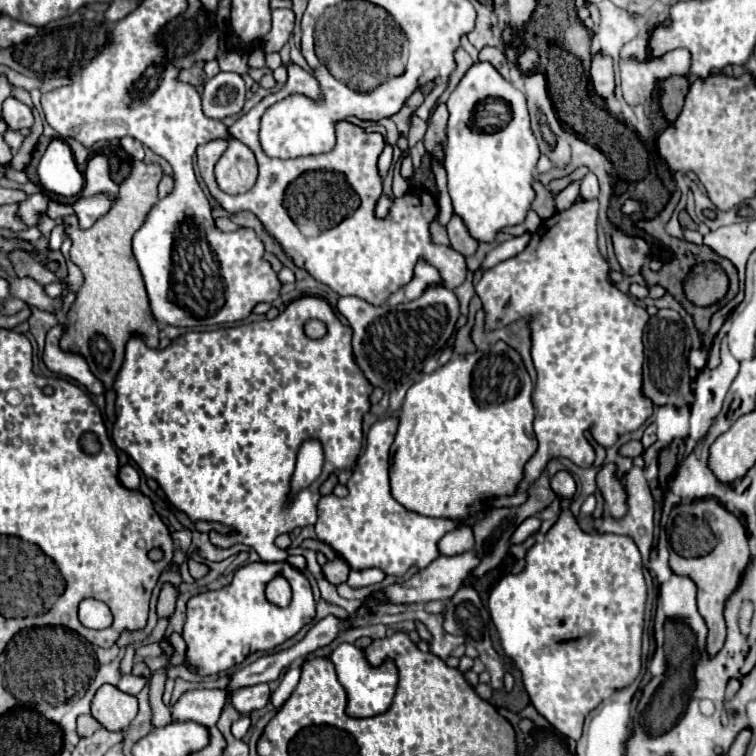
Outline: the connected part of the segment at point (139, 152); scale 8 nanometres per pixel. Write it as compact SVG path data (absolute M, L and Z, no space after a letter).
M124 137L124 139L120 141L120 145L122 145L122 147L126 149L126 153L132 155L134 159L144 159L144 145L142 145L140 141L130 139L130 137Z

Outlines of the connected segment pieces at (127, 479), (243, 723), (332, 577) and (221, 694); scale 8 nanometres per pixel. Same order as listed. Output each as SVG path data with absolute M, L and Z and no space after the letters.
M132 465L120 467L118 477L120 477L120 483L122 483L126 489L138 489L138 485L140 485L140 475L138 475L138 471L136 471Z
M242 715L242 717L232 725L232 733L234 733L234 737L236 737L236 739L242 739L242 737L246 735L248 727L250 727L250 717L248 717L248 715Z
M334 559L334 561L328 561L328 563L322 567L322 571L324 571L324 577L326 577L330 583L338 585L338 583L344 583L344 581L346 581L350 567L348 567L342 559Z
M222 689L186 691L172 705L172 719L174 721L196 721L204 727L214 727L222 713L226 697L228 697L228 691L222 691Z

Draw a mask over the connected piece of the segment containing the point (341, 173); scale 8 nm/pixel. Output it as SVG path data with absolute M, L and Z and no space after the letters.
M288 63L286 69L288 81L284 87L264 97L230 127L230 133L250 147L258 161L258 179L248 193L228 195L214 179L214 165L220 159L220 153L224 153L222 139L204 143L196 149L200 175L212 197L228 213L252 211L280 241L298 267L306 267L318 283L328 285L340 297L354 295L372 305L386 305L388 297L396 289L410 283L414 277L414 265L422 257L440 271L442 283L448 283L448 289L462 285L466 279L464 257L452 247L432 243L430 237L430 223L438 219L436 197L424 189L410 189L404 197L394 199L386 219L378 219L374 215L376 201L382 195L382 179L376 167L384 149L380 133L366 133L348 121L340 121L338 143L330 153L298 159L270 159L262 151L258 141L260 117L272 103L292 93L304 93L312 99L320 97L320 87L312 73L304 71L296 63Z

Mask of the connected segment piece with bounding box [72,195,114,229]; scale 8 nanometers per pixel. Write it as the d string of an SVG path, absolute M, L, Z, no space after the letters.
M94 195L94 197L88 197L88 199L78 199L72 207L74 207L74 215L78 217L80 227L82 229L92 227L94 221L110 209L112 201L114 199L110 199L106 195Z

